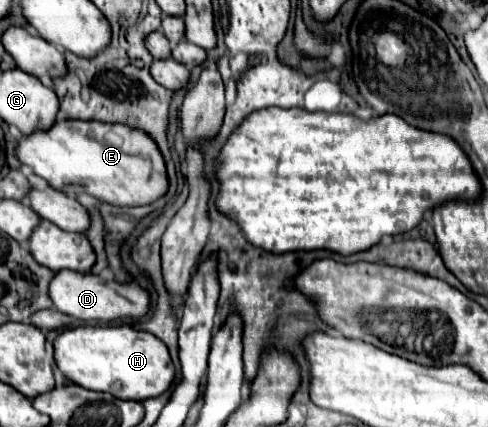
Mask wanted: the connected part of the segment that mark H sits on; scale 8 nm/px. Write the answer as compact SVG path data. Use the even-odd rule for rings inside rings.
M77 326L65 328L53 346L55 368L87 390L115 394L123 400L147 400L169 390L175 378L167 346L145 330L123 326Z

